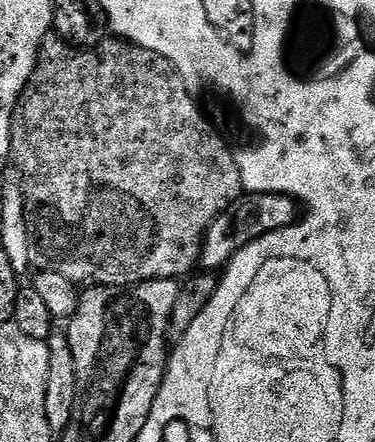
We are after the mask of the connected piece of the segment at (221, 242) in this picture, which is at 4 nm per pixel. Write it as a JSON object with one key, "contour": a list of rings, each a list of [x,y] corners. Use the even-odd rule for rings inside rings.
{"contour":[[[249,192],[235,200],[224,213],[208,227],[204,236],[204,247],[200,253],[200,264],[208,270],[220,270],[232,259],[242,246],[261,240],[274,230],[282,230],[295,224],[298,219],[297,201],[291,196],[277,192]]]}

